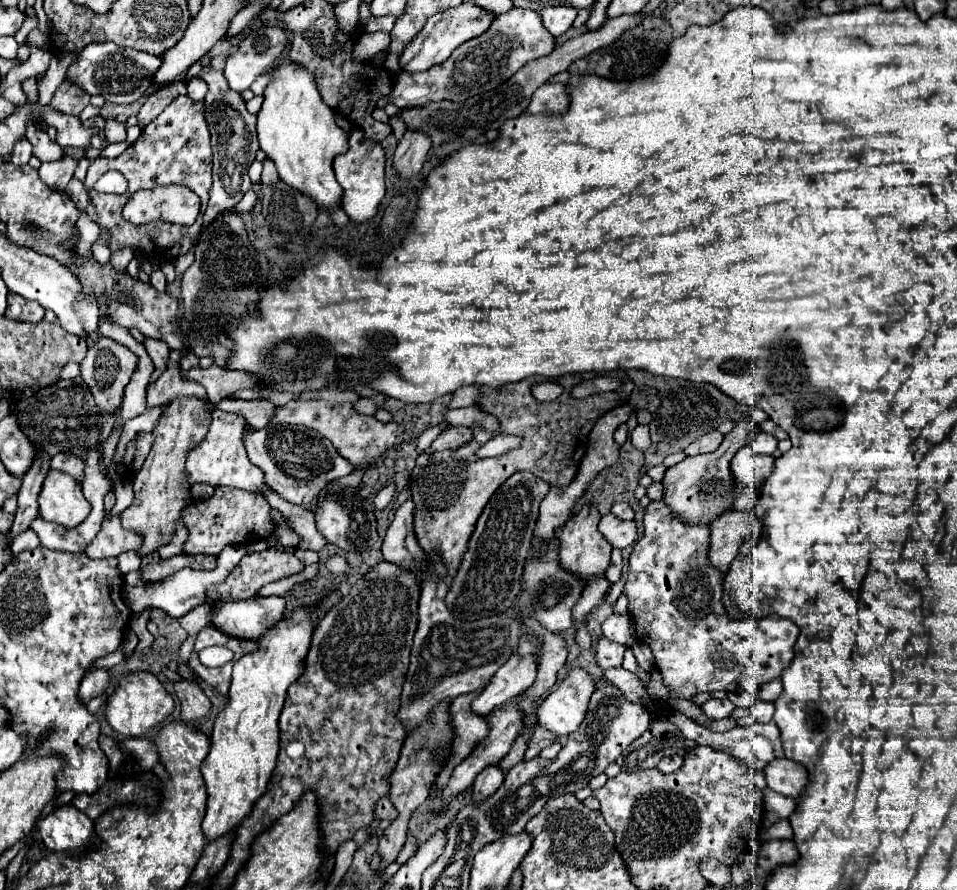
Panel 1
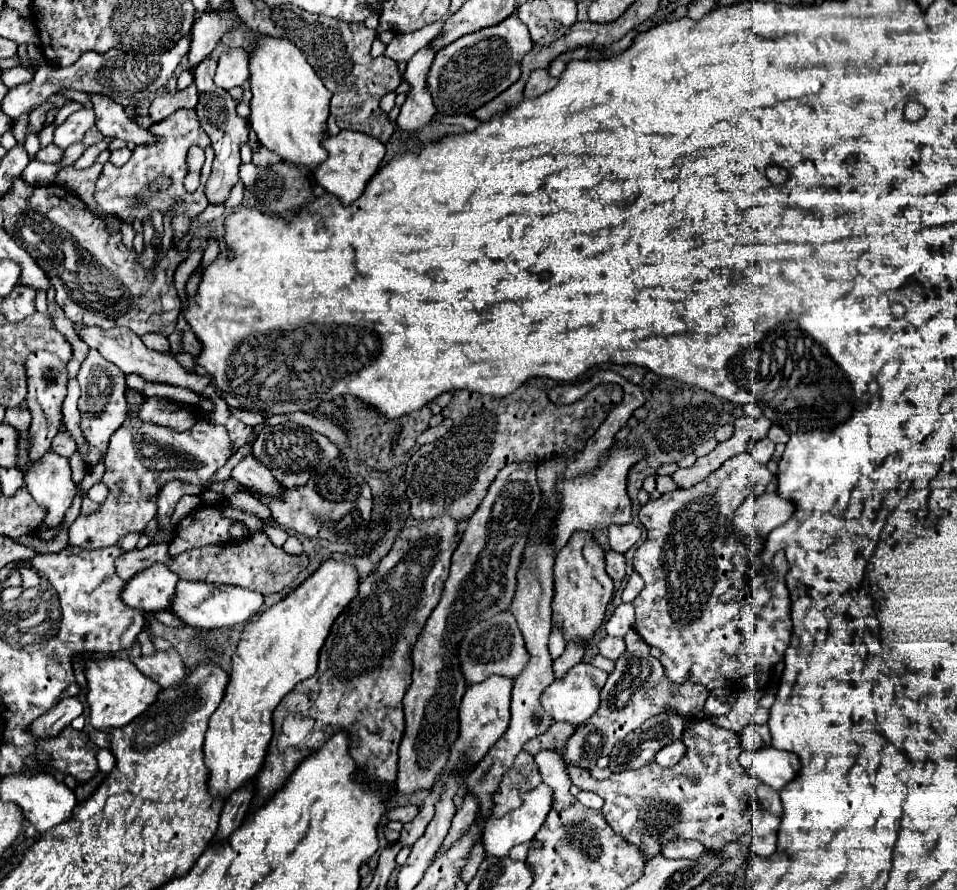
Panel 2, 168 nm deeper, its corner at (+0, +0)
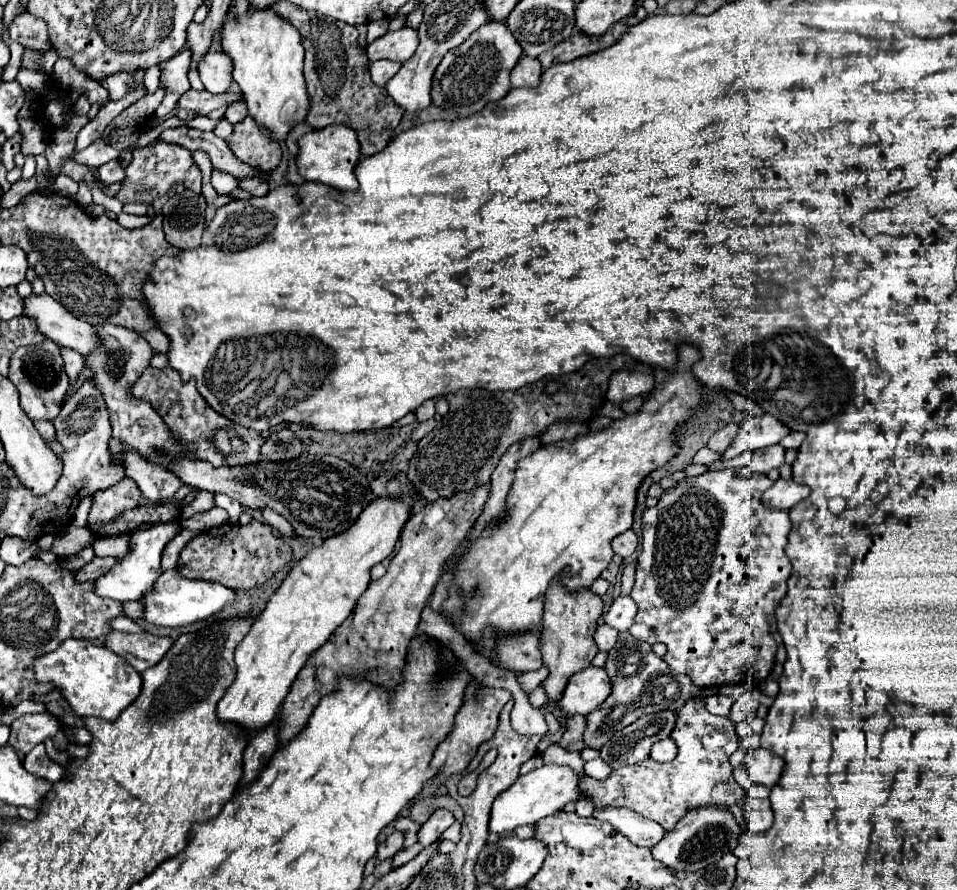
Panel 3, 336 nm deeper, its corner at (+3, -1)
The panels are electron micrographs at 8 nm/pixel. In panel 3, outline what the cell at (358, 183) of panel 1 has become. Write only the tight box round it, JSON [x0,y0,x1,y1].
[296,127,360,189]

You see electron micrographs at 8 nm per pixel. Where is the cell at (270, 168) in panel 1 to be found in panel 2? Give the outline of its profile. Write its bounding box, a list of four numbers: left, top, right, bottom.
[253,146,281,166]

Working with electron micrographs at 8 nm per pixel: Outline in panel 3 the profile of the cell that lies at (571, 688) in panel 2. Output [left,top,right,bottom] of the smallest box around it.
[560,667,610,715]

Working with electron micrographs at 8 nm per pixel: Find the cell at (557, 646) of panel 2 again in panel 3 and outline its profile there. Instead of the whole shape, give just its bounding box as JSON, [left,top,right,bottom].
[518,667,548,695]

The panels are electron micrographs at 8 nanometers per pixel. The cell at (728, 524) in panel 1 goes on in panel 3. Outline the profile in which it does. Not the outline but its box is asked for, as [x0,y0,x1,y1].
[764,479,810,509]

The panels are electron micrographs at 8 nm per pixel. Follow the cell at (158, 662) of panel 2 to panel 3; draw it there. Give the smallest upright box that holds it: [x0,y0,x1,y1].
[104,631,172,667]

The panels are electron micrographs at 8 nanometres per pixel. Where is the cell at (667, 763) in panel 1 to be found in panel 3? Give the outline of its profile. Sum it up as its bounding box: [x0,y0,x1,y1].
[650,739,676,763]

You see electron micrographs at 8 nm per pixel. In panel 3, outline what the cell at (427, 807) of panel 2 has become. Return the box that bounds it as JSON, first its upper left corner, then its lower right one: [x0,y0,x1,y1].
[376,831,404,861]

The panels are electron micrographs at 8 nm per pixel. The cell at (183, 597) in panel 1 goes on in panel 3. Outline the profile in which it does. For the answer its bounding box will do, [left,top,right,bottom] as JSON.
[94,523,178,601]

